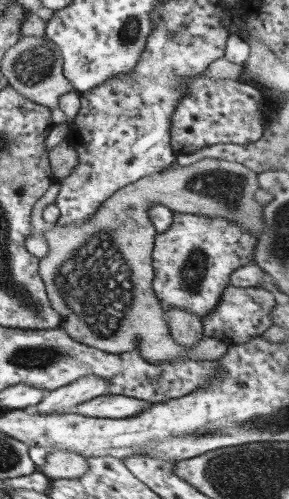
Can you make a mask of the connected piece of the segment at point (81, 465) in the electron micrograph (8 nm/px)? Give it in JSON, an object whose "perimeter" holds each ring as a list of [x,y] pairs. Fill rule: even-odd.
{"perimeter":[[[65,450],[45,451],[45,463],[40,472],[51,480],[74,480],[88,472],[85,456]]]}

